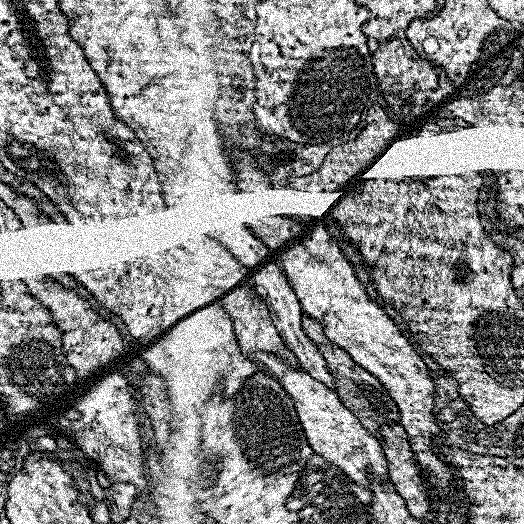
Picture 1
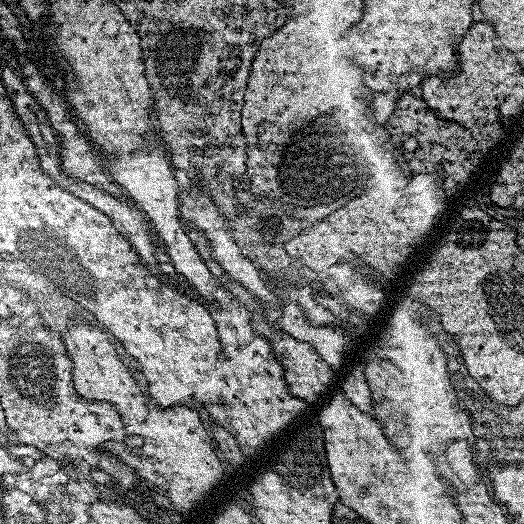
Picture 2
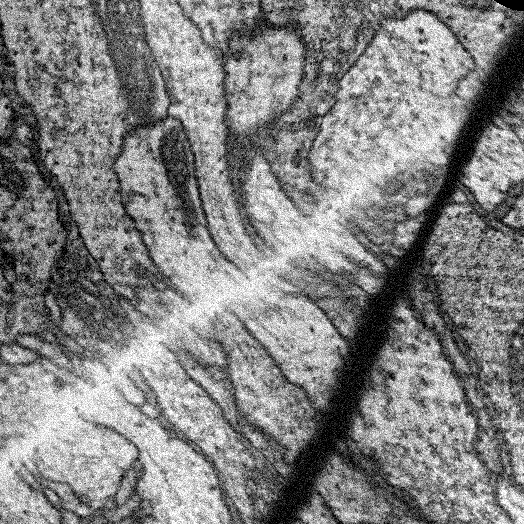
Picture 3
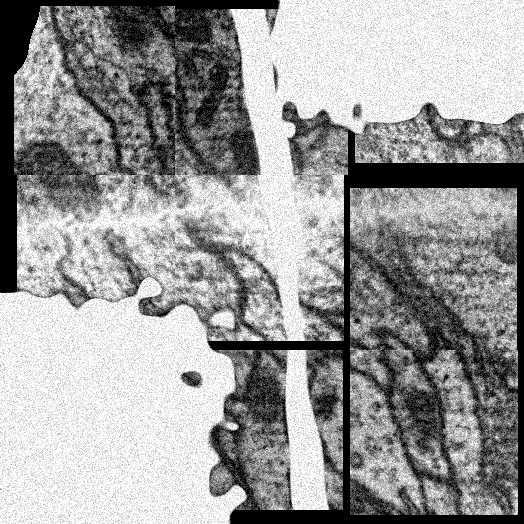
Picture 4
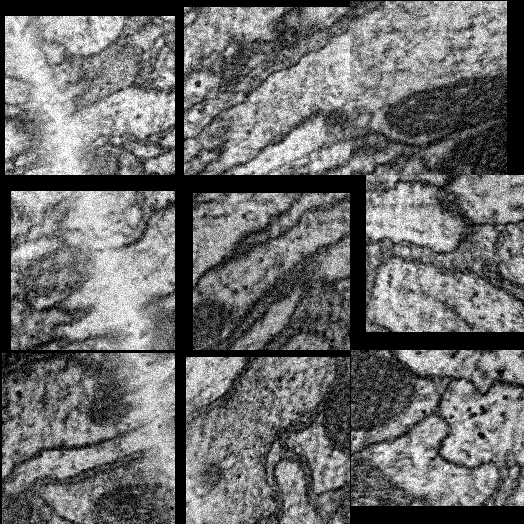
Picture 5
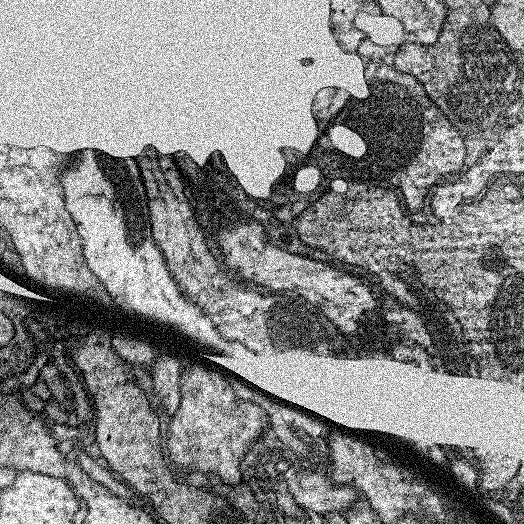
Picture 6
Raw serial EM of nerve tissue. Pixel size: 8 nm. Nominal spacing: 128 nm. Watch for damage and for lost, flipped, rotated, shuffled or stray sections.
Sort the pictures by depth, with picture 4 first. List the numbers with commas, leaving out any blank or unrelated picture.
4, 2, 1, 5, 6, 3

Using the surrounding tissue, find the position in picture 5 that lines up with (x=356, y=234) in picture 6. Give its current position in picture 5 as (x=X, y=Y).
(x=277, y=381)

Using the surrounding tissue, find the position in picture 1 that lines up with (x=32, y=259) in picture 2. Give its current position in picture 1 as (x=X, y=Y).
(x=39, y=182)

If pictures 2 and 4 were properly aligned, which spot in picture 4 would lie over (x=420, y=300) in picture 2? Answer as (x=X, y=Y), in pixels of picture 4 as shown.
(x=455, y=303)

